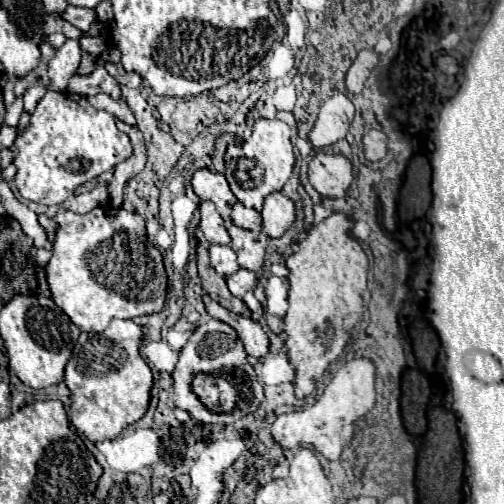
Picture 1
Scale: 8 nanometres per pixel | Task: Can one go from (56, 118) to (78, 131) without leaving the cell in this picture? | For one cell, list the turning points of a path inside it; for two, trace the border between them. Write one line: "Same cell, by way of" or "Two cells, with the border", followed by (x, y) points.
Same cell, by way of (66, 125)

